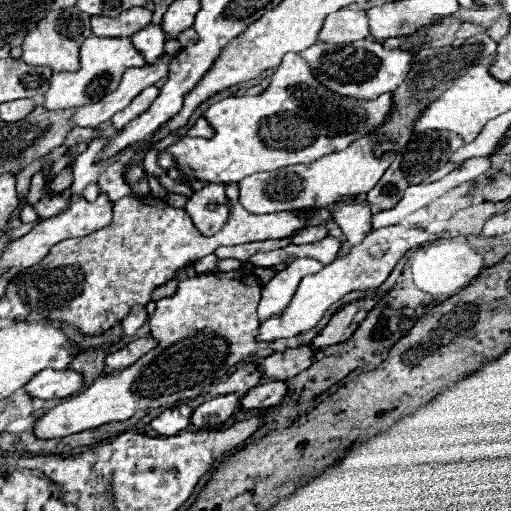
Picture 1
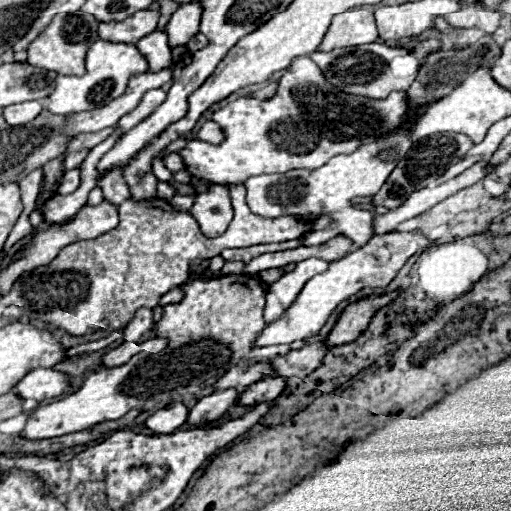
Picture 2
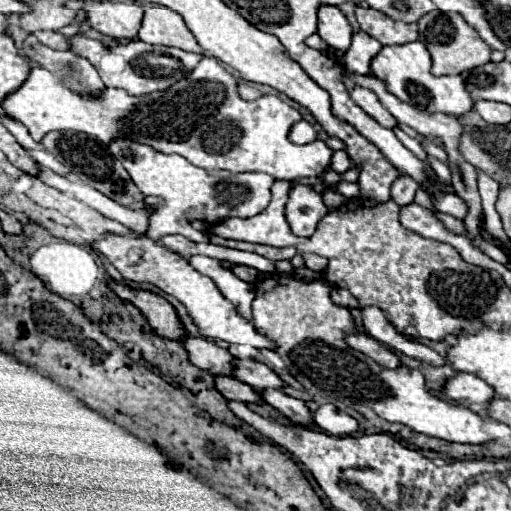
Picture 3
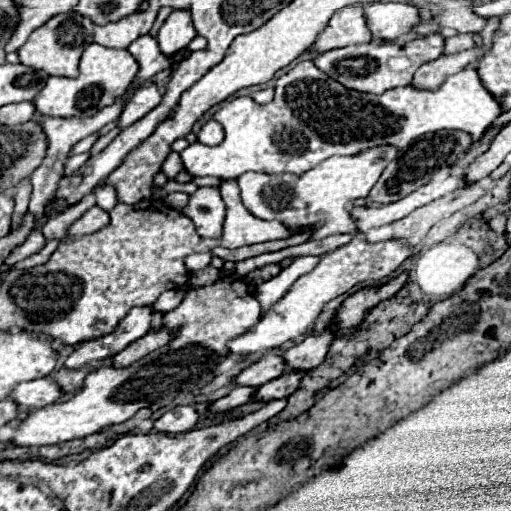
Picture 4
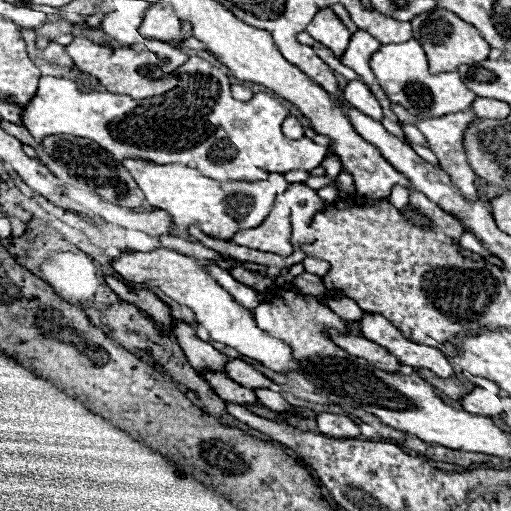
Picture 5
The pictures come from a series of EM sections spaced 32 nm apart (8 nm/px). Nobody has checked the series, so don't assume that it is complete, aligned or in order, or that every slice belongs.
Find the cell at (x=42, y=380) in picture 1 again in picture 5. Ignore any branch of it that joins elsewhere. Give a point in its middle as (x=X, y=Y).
(x=480, y=401)

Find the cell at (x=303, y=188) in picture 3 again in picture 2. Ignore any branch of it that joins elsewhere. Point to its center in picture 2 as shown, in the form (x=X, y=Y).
(x=213, y=210)

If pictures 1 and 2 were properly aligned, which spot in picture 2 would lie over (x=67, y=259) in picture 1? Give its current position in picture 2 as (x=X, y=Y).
(x=73, y=261)

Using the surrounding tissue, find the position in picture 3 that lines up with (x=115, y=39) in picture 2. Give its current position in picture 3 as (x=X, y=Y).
(x=401, y=37)

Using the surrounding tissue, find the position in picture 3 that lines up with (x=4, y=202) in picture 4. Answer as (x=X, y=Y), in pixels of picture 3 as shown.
(x=506, y=202)

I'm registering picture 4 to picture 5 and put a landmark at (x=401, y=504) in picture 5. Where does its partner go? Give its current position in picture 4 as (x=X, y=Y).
(x=114, y=498)

